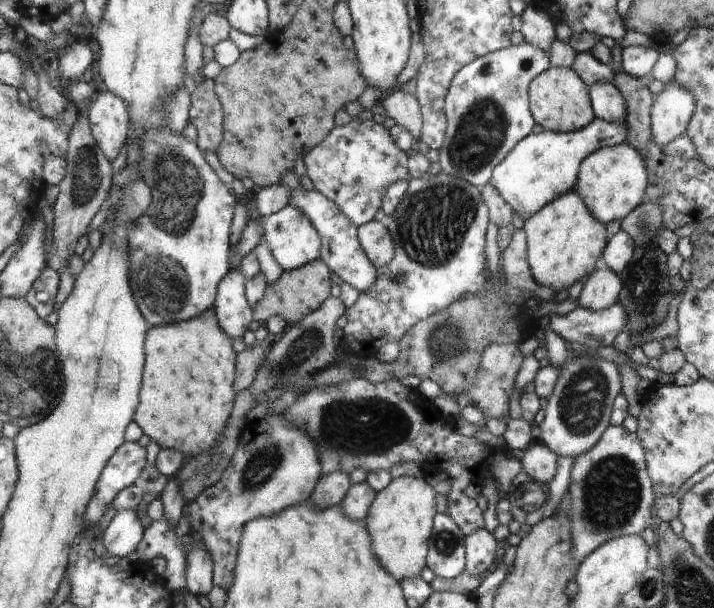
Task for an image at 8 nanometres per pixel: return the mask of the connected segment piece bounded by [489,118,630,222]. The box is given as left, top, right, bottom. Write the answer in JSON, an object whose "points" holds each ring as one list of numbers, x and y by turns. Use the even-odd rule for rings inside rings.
{"points":[[595,118,586,128,576,132,552,132,543,130,524,137,502,164,494,170,490,186,498,190,500,198,518,214,524,222,556,198,572,193,578,180,583,161,603,148,618,146,627,140,628,127,624,122,606,122]]}

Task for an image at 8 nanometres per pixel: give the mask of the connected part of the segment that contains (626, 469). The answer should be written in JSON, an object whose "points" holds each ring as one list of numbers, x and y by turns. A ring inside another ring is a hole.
{"points":[[608,425,600,440,588,451,577,456,570,470,570,486,568,486,565,505,568,518,571,518,572,542,577,566,583,564,591,553,600,546,620,536,642,536,646,528,652,524,652,504,654,491,648,476,644,447,636,433,627,432,623,426]]}

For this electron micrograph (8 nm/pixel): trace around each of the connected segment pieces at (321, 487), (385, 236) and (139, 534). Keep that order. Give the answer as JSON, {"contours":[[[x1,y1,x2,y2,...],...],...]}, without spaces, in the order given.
{"contours":[[[344,471,326,474,319,478,315,492,311,495,311,503,323,508,334,508,341,504,347,493,350,492,350,477]],[[370,221,358,227,359,242,367,257,380,270,395,258,395,242,385,222]],[[120,509,104,532,103,541,115,560,124,557,132,559,147,533,136,510]]]}

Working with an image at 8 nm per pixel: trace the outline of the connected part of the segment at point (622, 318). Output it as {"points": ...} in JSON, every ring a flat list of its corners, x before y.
{"points":[[619,302,611,309,596,312,578,306,564,315,552,314,548,331,570,342,597,350,610,346,620,332,627,329,627,311]]}

